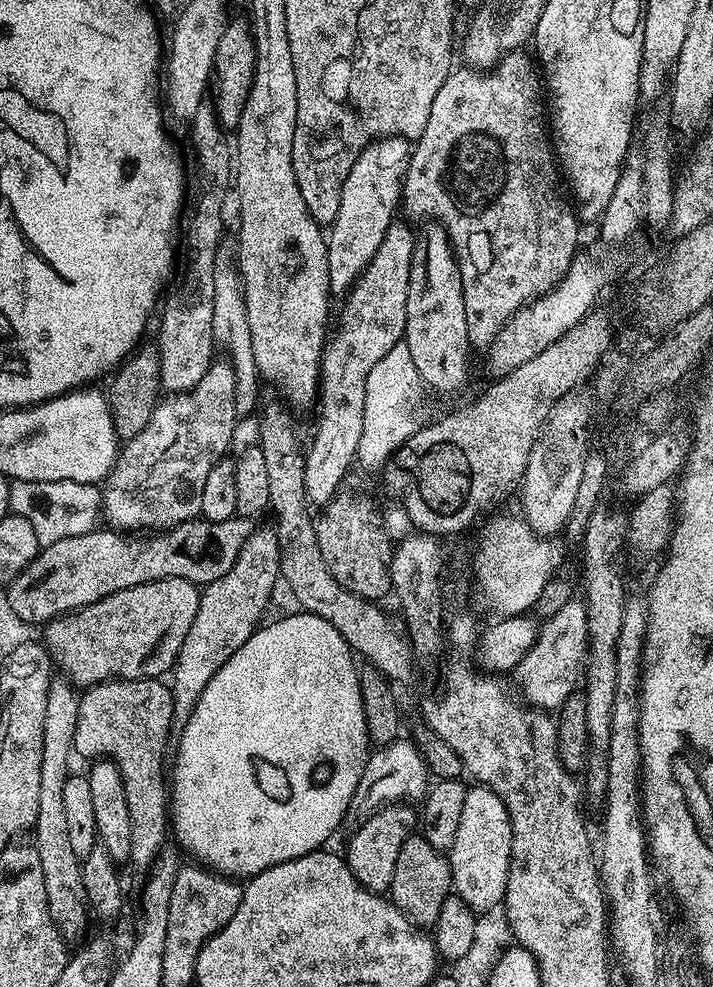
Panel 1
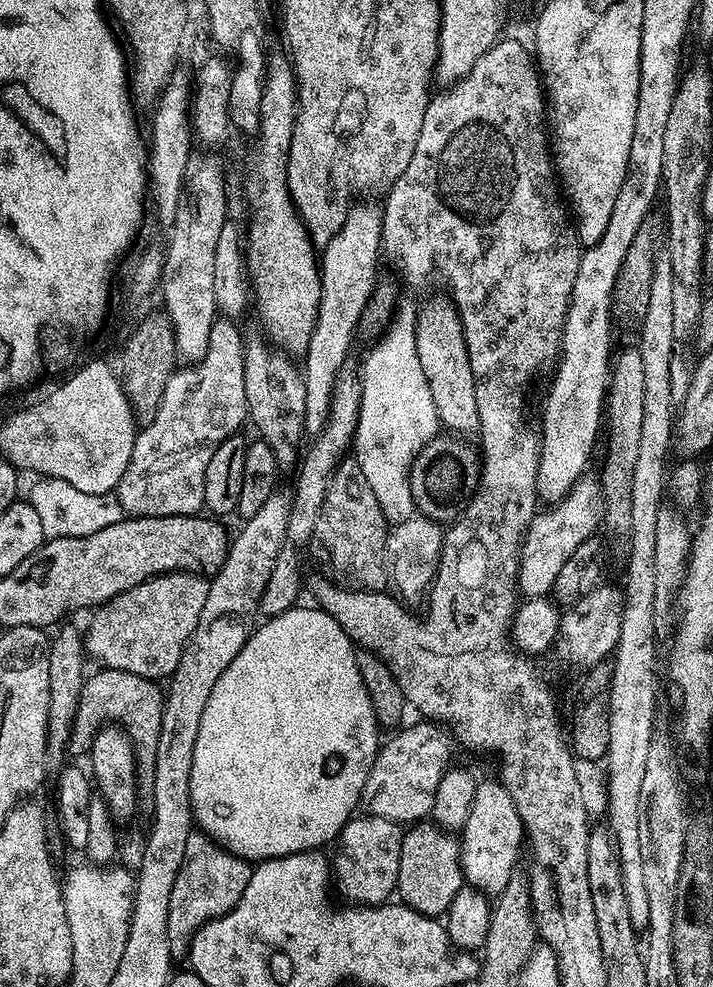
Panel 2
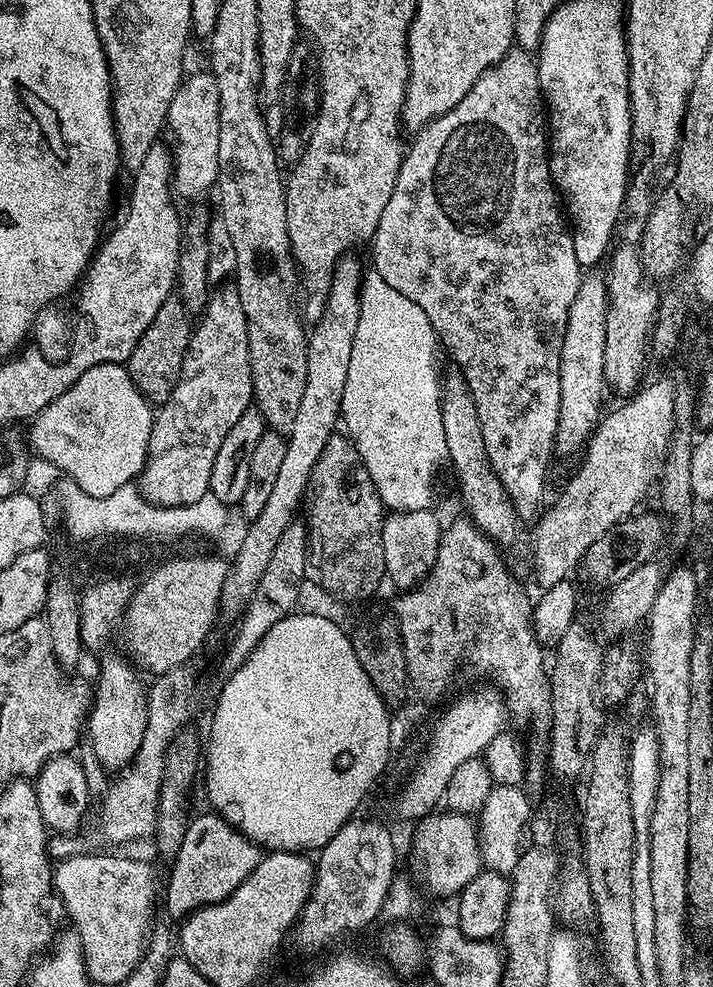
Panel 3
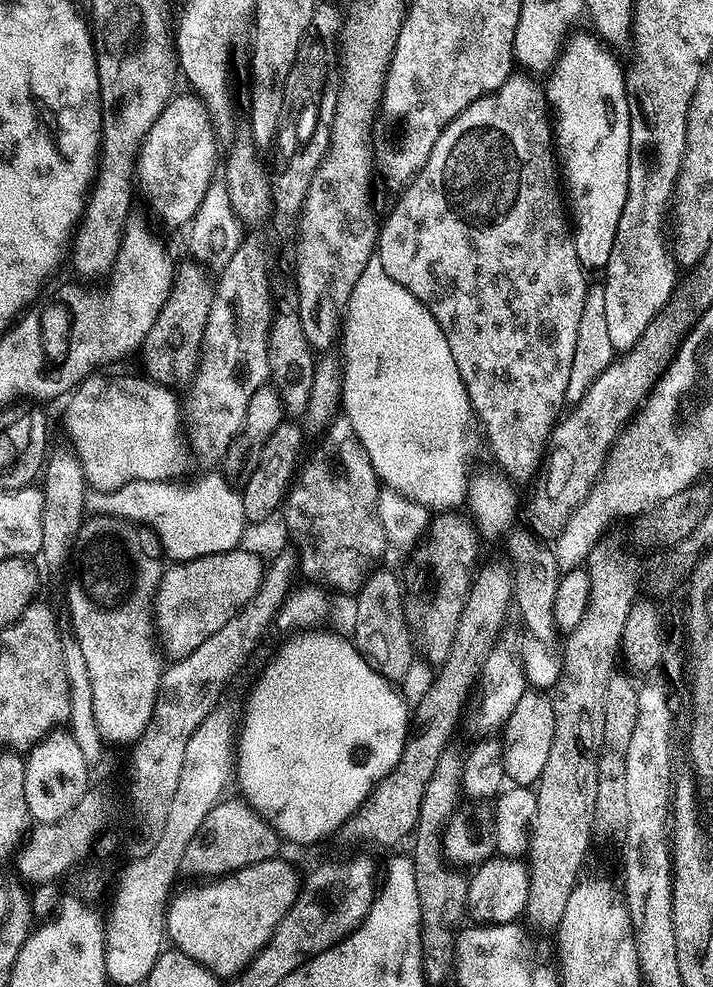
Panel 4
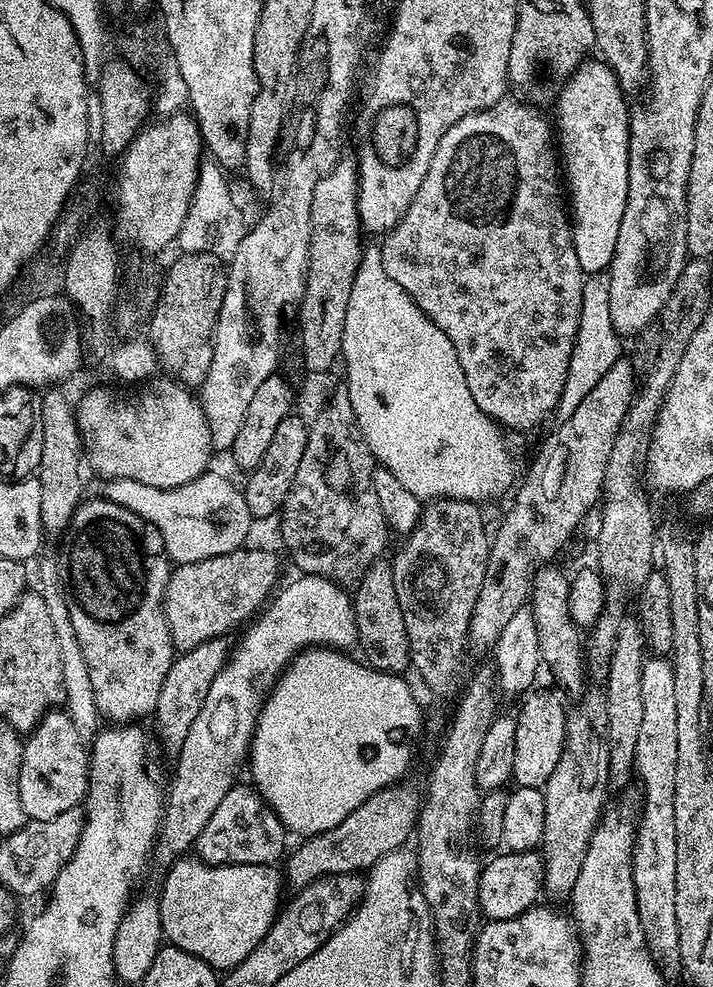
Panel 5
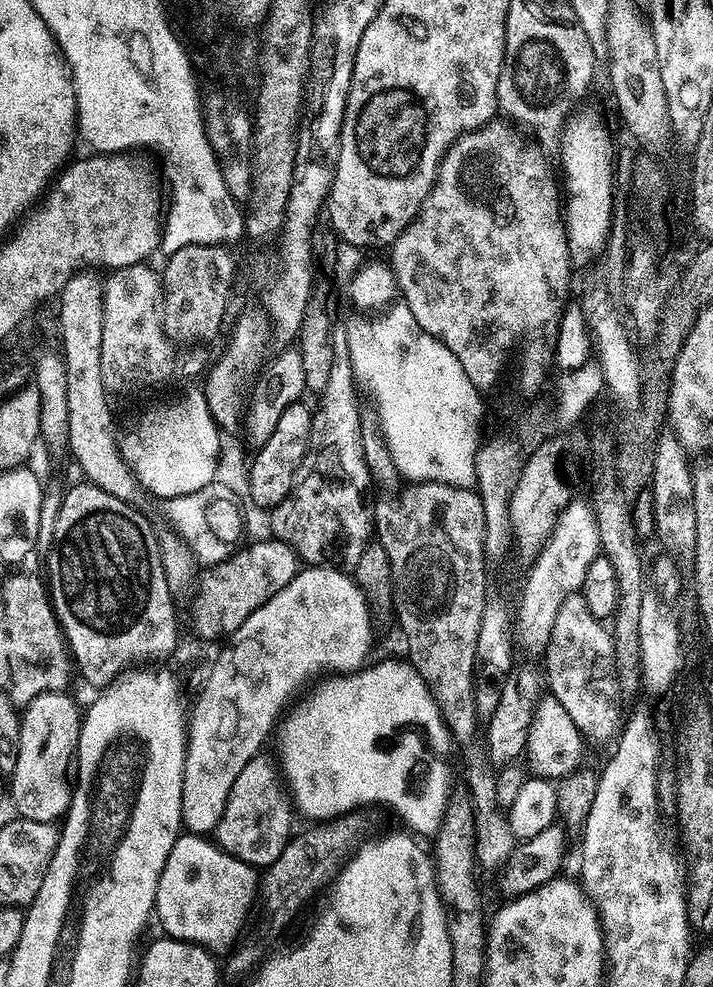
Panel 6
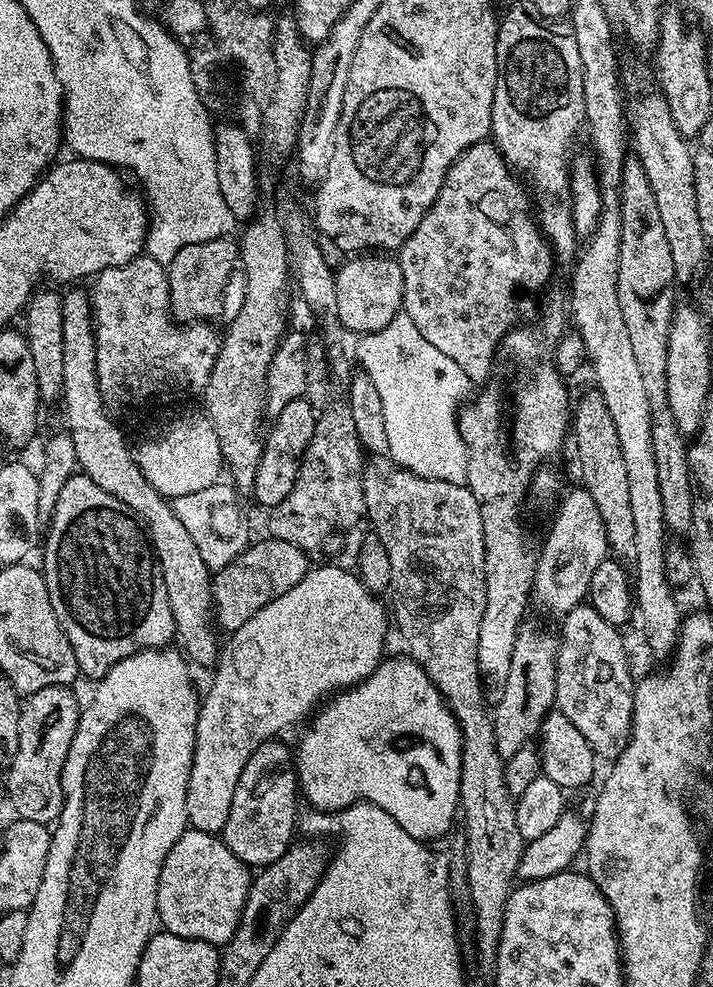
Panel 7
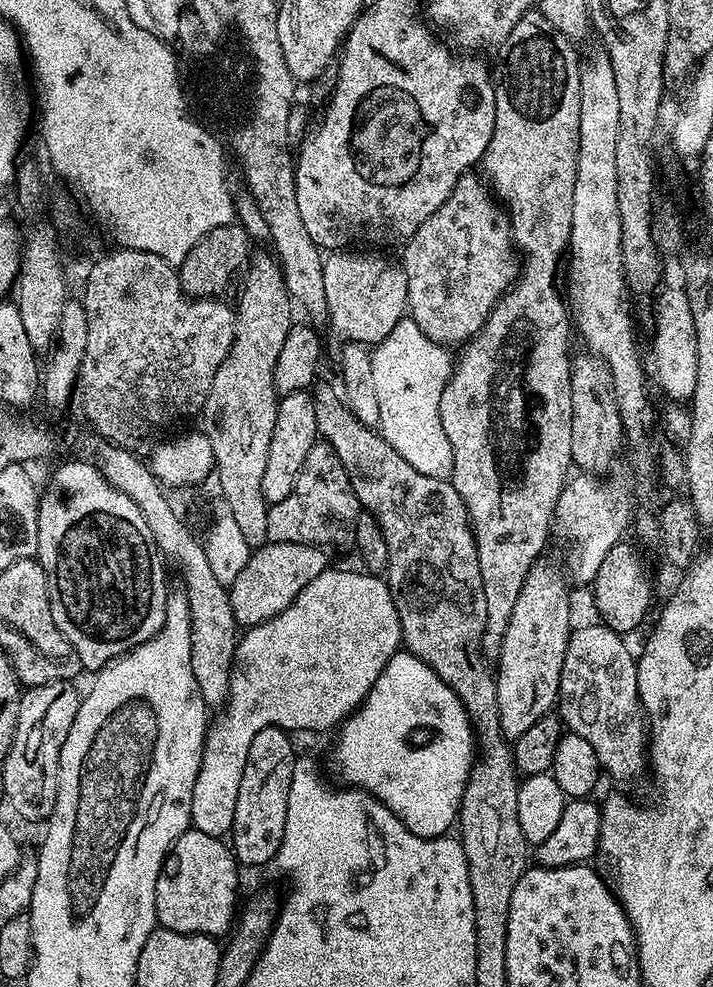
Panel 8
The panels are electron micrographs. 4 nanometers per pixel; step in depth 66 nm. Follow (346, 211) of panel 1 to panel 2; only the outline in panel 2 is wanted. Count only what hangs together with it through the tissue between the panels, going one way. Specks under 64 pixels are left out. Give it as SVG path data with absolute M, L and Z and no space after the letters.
M368 204L365 208L360 206L353 207L352 211L348 213L346 222L342 226L342 230L330 240L326 245L323 245L322 255L319 257L318 263L320 266L320 305L318 306L318 318L316 319L316 325L314 326L314 334L310 334L310 346L308 351L303 353L302 356L302 371L304 373L304 385L306 386L306 418L304 419L304 431L309 437L315 438L315 436L324 429L324 423L328 417L328 411L330 410L330 394L334 390L334 378L340 373L340 369L345 367L346 361L344 360L348 356L348 350L352 346L352 334L358 330L361 315L364 313L365 306L368 305L368 299L372 296L378 283L378 277L376 277L376 259L381 259L382 249L380 246L380 239L382 238L382 212L379 207L376 208L372 204Z

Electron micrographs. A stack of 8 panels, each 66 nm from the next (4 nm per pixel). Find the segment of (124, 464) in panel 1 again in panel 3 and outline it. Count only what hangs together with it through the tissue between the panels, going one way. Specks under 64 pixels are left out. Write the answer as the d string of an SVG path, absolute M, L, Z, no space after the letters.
M235 287L217 288L220 289L217 292L215 289L209 295L202 309L204 317L195 325L190 351L184 359L184 369L180 372L180 380L174 386L168 401L159 405L155 413L148 443L148 457L138 477L140 492L148 499L149 504L157 504L163 508L190 506L190 502L198 502L198 498L209 495L210 470L214 470L218 446L222 446L234 422L238 422L238 418L242 418L242 414L253 403L246 310L242 310L242 302Z

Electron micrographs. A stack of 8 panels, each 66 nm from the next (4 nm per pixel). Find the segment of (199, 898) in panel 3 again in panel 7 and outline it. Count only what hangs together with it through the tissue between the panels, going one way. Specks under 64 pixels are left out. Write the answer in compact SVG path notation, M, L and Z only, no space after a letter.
M273 738L262 742L246 762L238 786L234 786L234 802L222 833L225 846L249 866L272 864L294 843L298 832L298 781L293 764L294 752L283 744L283 739Z

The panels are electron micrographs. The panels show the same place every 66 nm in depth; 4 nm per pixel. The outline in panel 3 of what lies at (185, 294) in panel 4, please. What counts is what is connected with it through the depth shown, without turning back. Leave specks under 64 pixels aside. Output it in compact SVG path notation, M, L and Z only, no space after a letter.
M170 298L162 302L158 314L154 314L154 322L146 326L146 334L138 338L138 346L134 346L134 354L126 362L126 367L134 386L153 405L165 404L180 380L180 372L184 369L184 359L188 356L194 331L194 320L188 308L179 298Z

